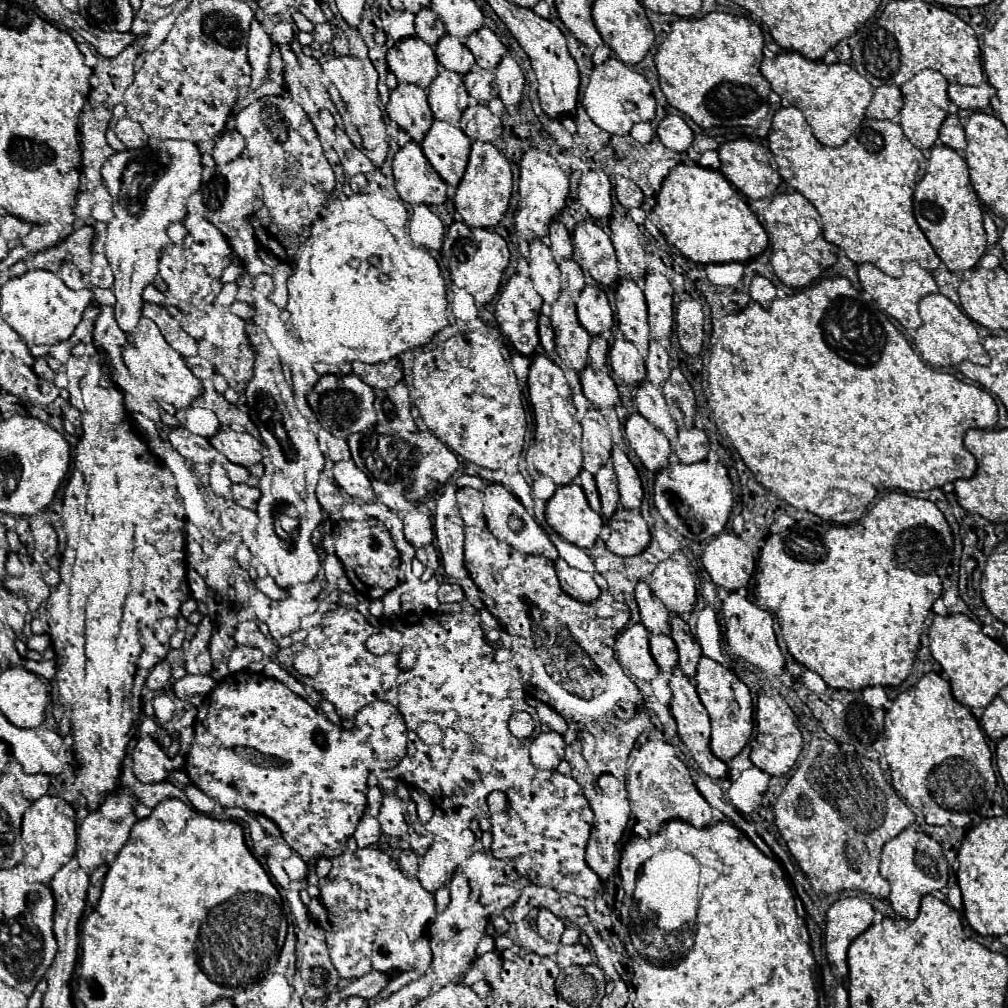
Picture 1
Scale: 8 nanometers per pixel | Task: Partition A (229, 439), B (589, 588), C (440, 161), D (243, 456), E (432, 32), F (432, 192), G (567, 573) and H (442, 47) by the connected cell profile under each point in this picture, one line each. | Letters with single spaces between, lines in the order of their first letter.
A D
B G
C
E
F
H

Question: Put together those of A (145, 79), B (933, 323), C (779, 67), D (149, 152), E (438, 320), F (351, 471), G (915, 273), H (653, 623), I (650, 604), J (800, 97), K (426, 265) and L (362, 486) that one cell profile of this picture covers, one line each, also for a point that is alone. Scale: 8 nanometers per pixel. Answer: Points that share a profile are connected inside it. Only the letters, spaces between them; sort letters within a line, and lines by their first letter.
A
B
C J
D
E K
F L
G
H I

